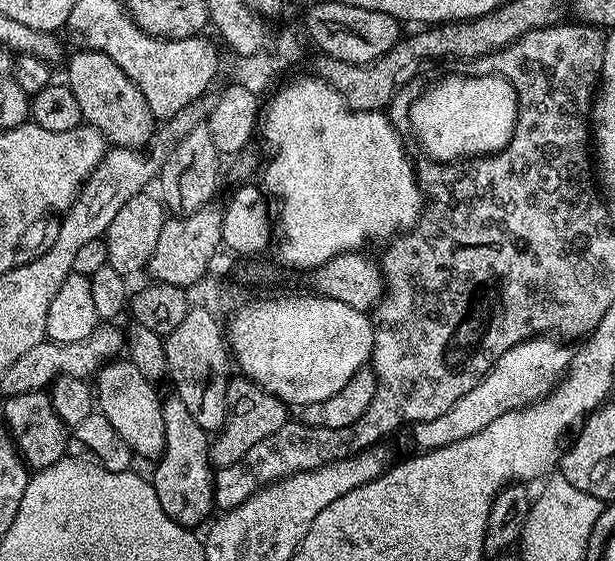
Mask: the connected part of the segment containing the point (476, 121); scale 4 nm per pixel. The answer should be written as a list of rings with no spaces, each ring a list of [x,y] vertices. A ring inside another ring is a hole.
[[[499,74],[447,76],[434,94],[426,94],[426,98],[414,106],[412,117],[414,126],[418,126],[418,134],[422,134],[422,142],[426,142],[438,158],[454,158],[454,154],[470,154],[470,150],[494,150],[494,146],[502,146],[506,138],[512,138],[512,84]]]

